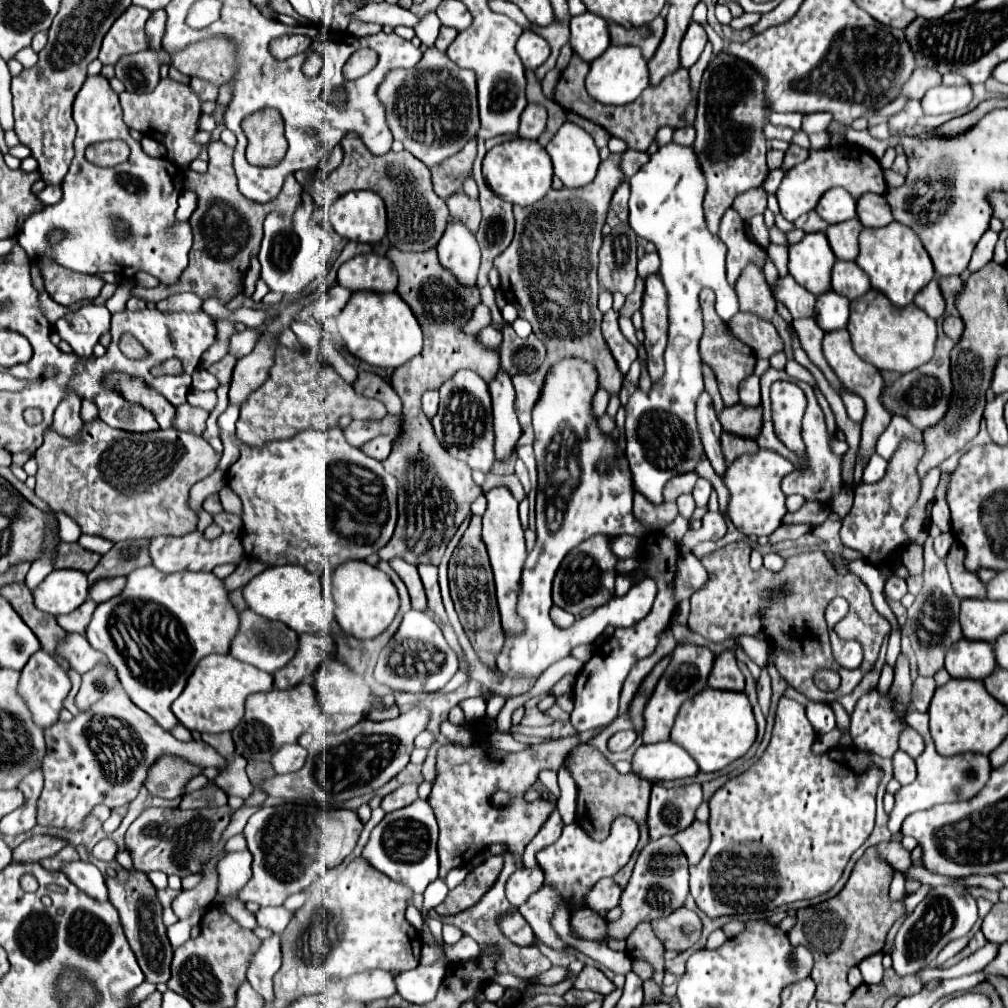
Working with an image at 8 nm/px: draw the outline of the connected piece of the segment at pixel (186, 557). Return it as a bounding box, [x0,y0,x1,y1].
[148,531,244,573]

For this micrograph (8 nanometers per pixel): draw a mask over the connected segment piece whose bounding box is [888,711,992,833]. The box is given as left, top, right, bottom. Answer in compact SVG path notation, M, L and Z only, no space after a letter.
M908 711L906 721L912 729L916 729L922 737L924 737L924 751L920 757L916 757L916 769L918 769L918 777L914 783L900 787L900 791L896 793L896 805L892 809L892 813L888 815L888 829L890 833L898 833L902 821L916 813L916 811L924 811L928 807L934 805L942 805L942 803L954 803L954 801L966 801L972 799L990 779L990 759L986 755L980 753L962 753L962 755L954 755L954 757L942 757L938 755L938 751L934 749L932 737L928 733L928 713L920 713L920 711Z

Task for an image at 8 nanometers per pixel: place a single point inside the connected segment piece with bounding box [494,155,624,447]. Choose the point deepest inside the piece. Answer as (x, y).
(553, 234)

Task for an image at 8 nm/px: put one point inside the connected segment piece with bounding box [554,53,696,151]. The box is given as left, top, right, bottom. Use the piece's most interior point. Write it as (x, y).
(671, 102)

